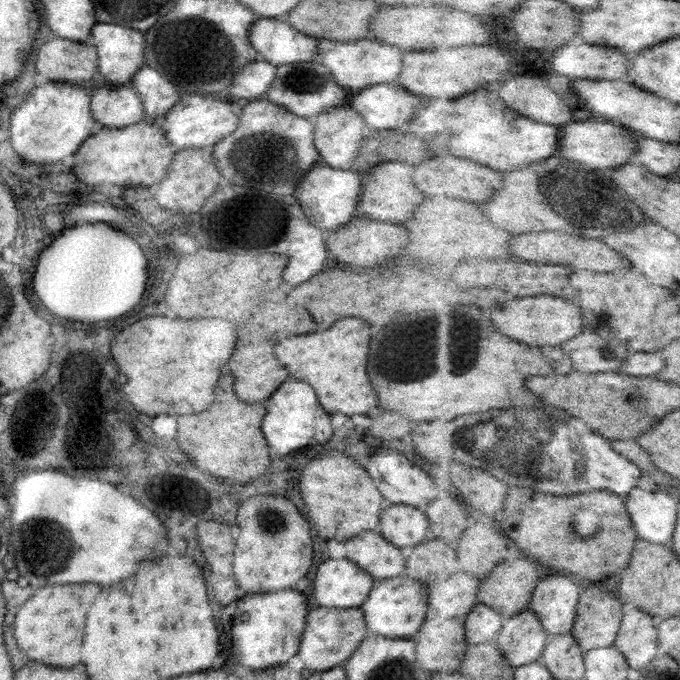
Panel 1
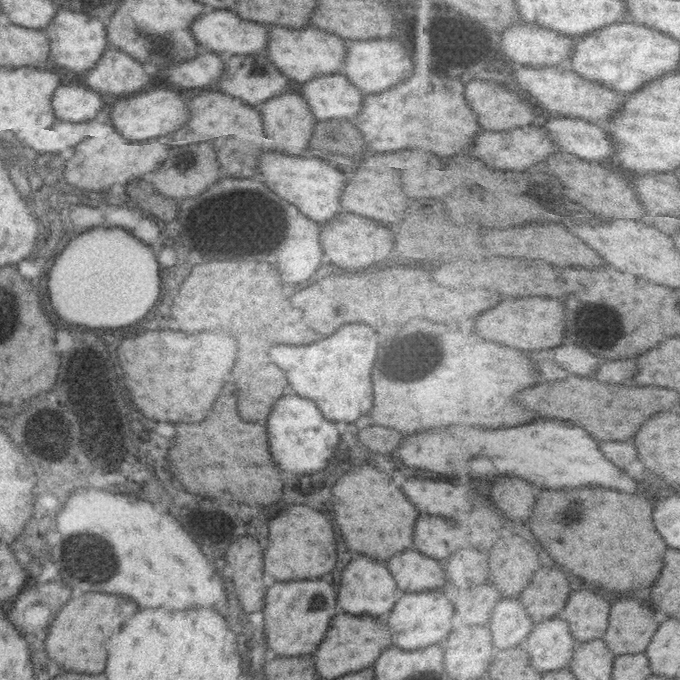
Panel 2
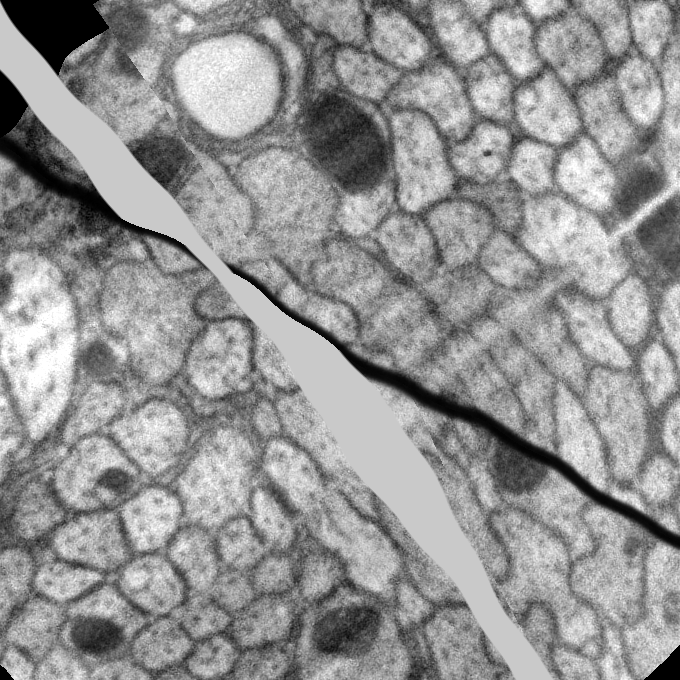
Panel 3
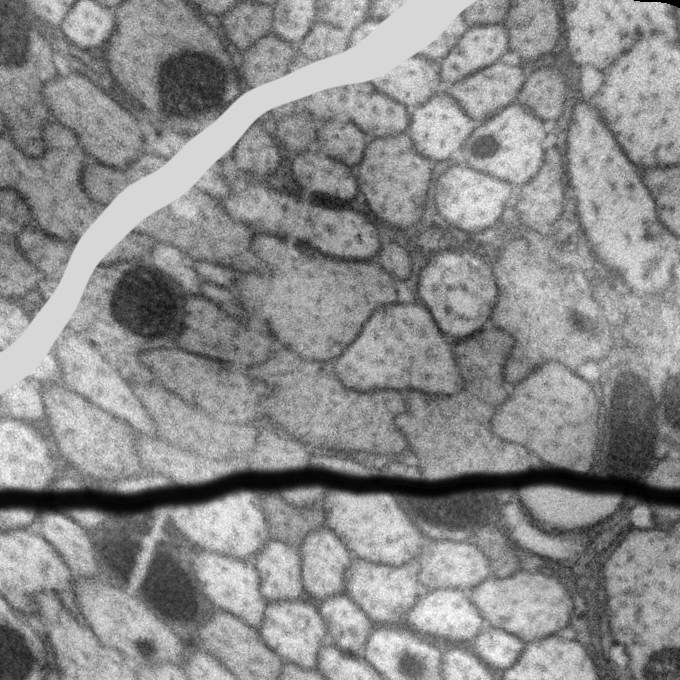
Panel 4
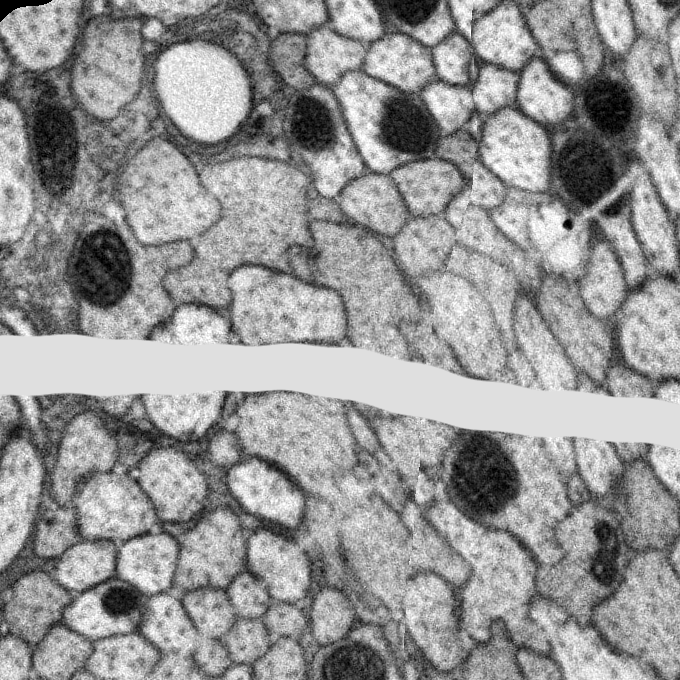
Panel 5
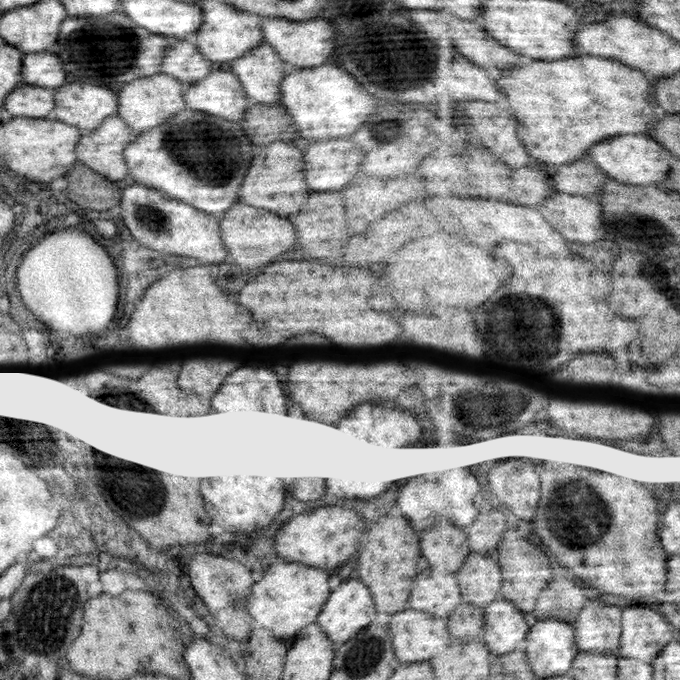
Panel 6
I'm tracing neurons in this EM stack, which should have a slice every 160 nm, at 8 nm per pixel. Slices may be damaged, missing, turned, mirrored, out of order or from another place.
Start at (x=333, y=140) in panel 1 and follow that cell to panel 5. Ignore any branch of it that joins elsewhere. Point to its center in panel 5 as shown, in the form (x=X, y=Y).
(x=451, y=106)

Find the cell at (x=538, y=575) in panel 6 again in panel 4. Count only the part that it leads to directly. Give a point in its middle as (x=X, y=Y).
(x=263, y=65)

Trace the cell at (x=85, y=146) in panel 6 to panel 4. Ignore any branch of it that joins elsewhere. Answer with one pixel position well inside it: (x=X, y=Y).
(x=458, y=564)

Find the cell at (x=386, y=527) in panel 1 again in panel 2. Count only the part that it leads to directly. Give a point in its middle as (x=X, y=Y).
(x=436, y=538)

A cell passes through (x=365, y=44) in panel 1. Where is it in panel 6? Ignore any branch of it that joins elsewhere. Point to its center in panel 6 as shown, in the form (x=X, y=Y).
(x=225, y=35)

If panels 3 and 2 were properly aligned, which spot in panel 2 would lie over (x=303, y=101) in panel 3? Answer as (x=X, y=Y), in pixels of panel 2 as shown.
(x=158, y=235)

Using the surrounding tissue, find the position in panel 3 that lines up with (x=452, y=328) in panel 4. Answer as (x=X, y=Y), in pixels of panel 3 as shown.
(x=231, y=331)

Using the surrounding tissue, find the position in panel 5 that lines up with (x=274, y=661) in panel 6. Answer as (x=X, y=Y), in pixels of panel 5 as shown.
(x=63, y=539)

